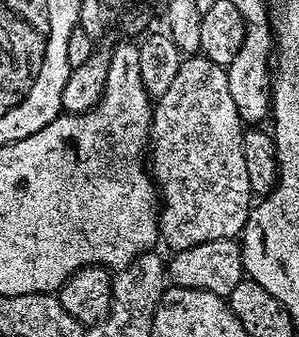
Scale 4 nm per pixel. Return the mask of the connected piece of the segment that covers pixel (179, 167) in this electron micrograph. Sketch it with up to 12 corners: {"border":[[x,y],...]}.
{"border":[[183,59],[152,125],[171,249],[241,237],[244,122],[223,65]]}

